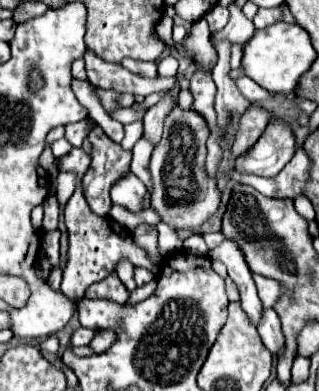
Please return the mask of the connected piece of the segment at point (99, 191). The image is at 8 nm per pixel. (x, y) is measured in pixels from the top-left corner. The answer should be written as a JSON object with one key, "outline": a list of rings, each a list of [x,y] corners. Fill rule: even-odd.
{"outline":[[[99,125],[93,127],[89,133],[91,141],[91,165],[83,175],[83,193],[85,199],[97,215],[109,215],[111,199],[109,189],[115,179],[123,177],[129,171],[131,153],[115,145]]]}

